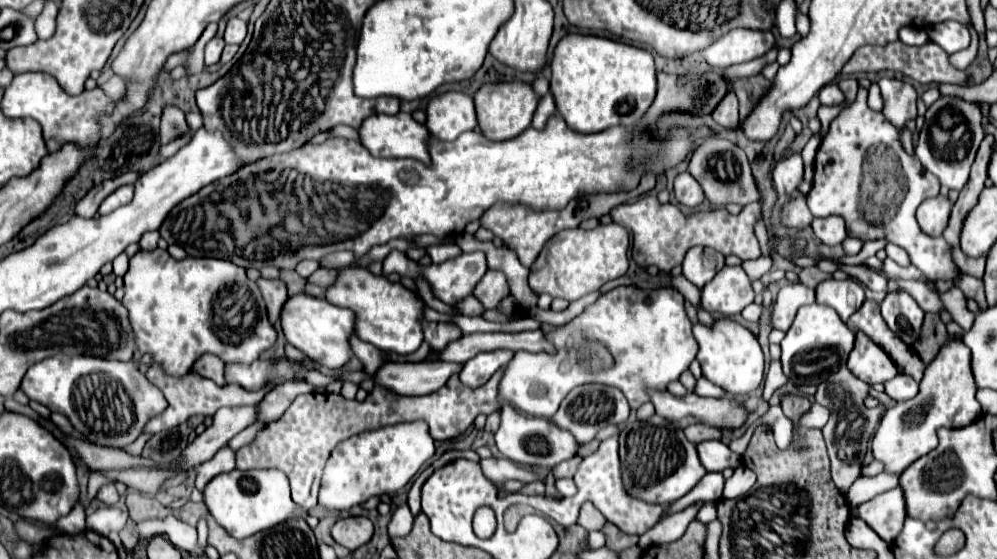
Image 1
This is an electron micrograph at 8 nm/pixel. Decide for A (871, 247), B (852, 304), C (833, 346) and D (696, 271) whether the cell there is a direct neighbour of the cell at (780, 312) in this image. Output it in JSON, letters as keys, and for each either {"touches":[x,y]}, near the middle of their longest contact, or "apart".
{"A":"apart","B":{"touches":[815,294]},"C":{"touches":[796,313]},"D":"apart"}

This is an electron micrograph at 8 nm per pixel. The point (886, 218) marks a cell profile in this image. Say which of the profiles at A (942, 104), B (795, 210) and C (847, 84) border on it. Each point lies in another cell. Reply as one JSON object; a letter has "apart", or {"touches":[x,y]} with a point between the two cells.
{"A":{"touches":[926,169]},"B":{"touches":[808,207]},"C":{"touches":[854,99]}}

